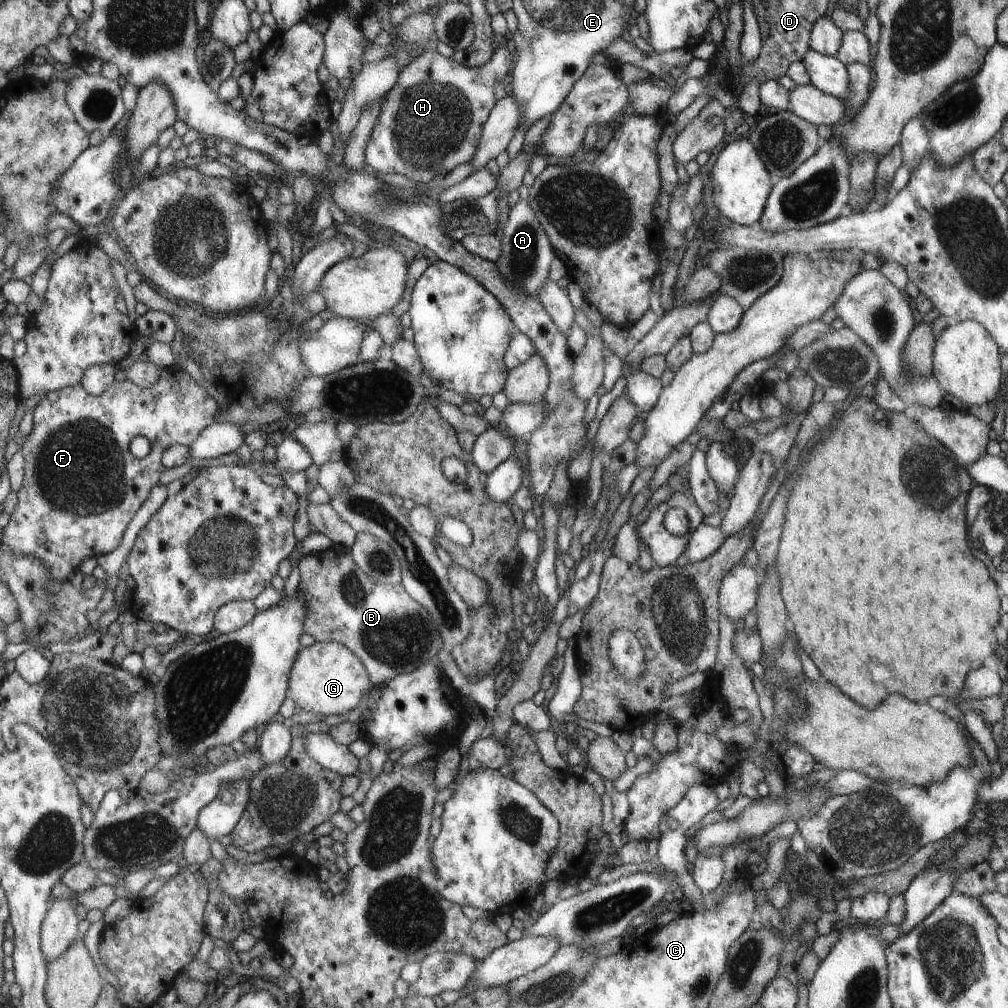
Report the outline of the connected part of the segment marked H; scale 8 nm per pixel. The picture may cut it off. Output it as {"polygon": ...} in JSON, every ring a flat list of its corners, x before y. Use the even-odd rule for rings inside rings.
{"polygon":[[500,43,499,46,495,48,491,58,489,58,485,64,476,67,466,67,455,62,451,57,446,58,440,56,437,51,433,49,433,46,425,50,418,57,413,58,399,71,396,83,383,96,377,118,375,119,375,124,373,125,370,134,370,139,367,141,367,146,364,152,366,166,369,166,369,168,381,175,401,175,409,180,414,180,415,182,426,183,434,176,438,178,443,177,450,170,455,168,457,164,463,162,469,163,476,152,475,146,479,146,479,134,483,132,481,130,481,124,484,124,484,122,488,120,488,114,494,108,493,104,496,104,495,96,493,96,493,90,491,90,491,88,493,88,495,82,501,82,501,80,507,76,509,68,513,65,513,54,511,54,509,50,505,50,503,43]]}

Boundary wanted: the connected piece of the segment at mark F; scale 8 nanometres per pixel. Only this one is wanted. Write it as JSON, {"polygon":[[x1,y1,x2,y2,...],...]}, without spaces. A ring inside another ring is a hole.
{"polygon":[[174,366,162,368,160,379,157,380,151,388,140,387,137,383,127,378,122,382,116,380,111,385,111,388,108,388,100,395,89,394,82,383,51,391,35,406,33,412,33,428,21,446,25,464,23,483,22,487,17,492,19,498,18,503,11,514,8,525,3,530,1,542,11,547,14,551,25,553,26,555,33,555,45,561,53,571,54,579,56,580,56,584,48,587,48,591,57,594,58,584,61,583,63,589,64,582,68,580,68,576,79,569,79,564,81,564,85,558,97,558,99,555,113,554,113,551,120,547,129,523,136,517,136,514,140,512,144,502,150,497,149,493,159,482,163,470,167,469,162,461,165,451,170,446,176,445,177,443,187,445,188,447,191,446,197,438,200,437,200,434,204,432,204,429,207,429,209,425,214,423,213,416,219,412,220,409,217,400,215,400,213,396,209,396,207,390,201,388,201,386,193,380,191,374,188,374,185,370,175,369],[137,436,145,436,151,444,149,454,145,455,143,458,136,458,131,454,131,450,129,450,129,444,131,444]]}

